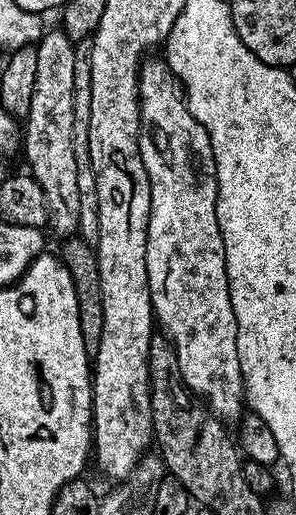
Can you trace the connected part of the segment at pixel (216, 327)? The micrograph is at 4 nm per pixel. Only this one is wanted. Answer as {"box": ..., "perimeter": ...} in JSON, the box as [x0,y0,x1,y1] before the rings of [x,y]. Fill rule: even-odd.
{"box":[139,58,247,422],"perimeter":[[[149,58],[141,65],[139,78],[139,94],[141,95],[141,133],[139,134],[139,150],[143,158],[143,166],[147,170],[147,178],[151,186],[151,214],[147,226],[147,278],[149,279],[149,293],[153,303],[153,315],[156,323],[161,324],[164,335],[173,345],[177,355],[177,368],[181,371],[181,378],[185,381],[186,388],[193,393],[194,397],[200,398],[207,405],[210,413],[222,422],[229,420],[240,421],[247,408],[245,399],[245,383],[243,374],[239,370],[239,354],[237,353],[237,319],[233,309],[233,293],[227,278],[227,262],[225,261],[225,247],[223,246],[223,234],[219,230],[217,221],[217,163],[211,146],[211,138],[207,130],[193,117],[185,98],[185,88],[181,85],[181,79],[174,74],[164,59]]]}

